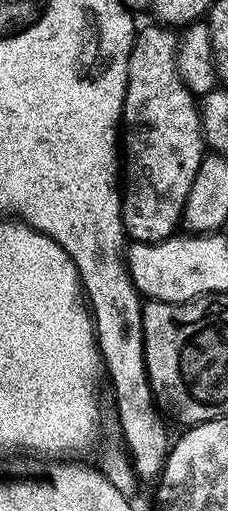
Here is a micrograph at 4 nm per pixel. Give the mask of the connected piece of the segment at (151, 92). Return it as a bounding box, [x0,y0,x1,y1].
[122,25,204,203]

